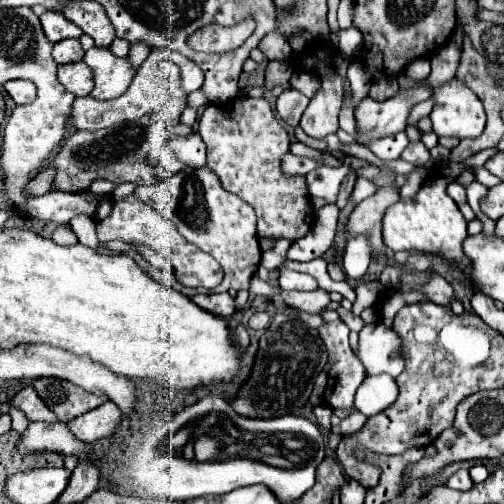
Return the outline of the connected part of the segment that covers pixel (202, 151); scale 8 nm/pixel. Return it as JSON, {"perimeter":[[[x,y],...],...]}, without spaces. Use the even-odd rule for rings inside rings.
{"perimeter":[[[198,133],[190,135],[174,135],[176,157],[188,167],[204,167],[206,165],[206,147]]]}

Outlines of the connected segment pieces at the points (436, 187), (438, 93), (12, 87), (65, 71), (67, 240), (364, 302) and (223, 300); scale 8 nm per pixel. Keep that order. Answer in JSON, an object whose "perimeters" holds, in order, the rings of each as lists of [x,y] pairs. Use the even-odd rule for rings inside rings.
{"perimeters":[[[[436,175],[434,183],[422,185],[414,197],[400,199],[398,203],[390,205],[382,219],[384,245],[392,251],[418,249],[422,253],[434,253],[452,261],[454,269],[464,271],[468,265],[468,259],[462,253],[462,241],[468,237],[466,221],[458,211],[456,203],[452,201],[452,197],[446,193],[446,187],[448,187],[448,179],[444,175]]],[[[452,77],[444,85],[434,89],[436,105],[430,113],[434,123],[434,133],[438,137],[478,137],[484,131],[486,113],[482,101],[462,83],[462,79]]],[[[22,79],[8,81],[8,83],[4,83],[4,89],[6,89],[8,95],[14,99],[16,105],[30,103],[30,101],[36,97],[36,87],[34,87],[34,83],[30,83],[30,81],[22,81]]],[[[84,61],[58,65],[58,81],[66,87],[66,91],[74,93],[76,97],[90,95],[90,91],[94,89],[94,75]]],[[[58,225],[50,237],[54,243],[60,243],[60,245],[74,245],[78,243],[78,237],[76,233],[72,231],[70,225]]],[[[378,280],[370,282],[359,282],[355,289],[357,299],[352,307],[352,315],[360,316],[361,312],[371,307],[384,293],[385,288]]],[[[212,293],[212,295],[194,295],[194,303],[204,311],[210,311],[218,317],[232,317],[234,315],[234,299],[228,293]]]]}

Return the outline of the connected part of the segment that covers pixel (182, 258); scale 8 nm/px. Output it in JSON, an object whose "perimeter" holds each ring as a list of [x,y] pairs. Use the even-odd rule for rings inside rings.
{"perimeter":[[[134,193],[120,199],[120,201],[114,201],[110,215],[96,223],[96,233],[102,243],[118,239],[128,245],[146,245],[146,247],[162,253],[174,265],[178,281],[186,287],[212,289],[222,281],[222,267],[218,267],[214,257],[206,255],[204,251],[200,251],[198,247],[194,247],[192,243],[182,239],[182,235],[178,235],[178,231],[172,223],[162,219],[148,203],[142,203]]]}

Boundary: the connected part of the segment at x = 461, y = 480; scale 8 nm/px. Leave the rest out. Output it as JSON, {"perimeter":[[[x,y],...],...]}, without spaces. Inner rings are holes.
{"perimeter":[[[460,469],[454,475],[450,475],[450,479],[448,479],[446,485],[452,487],[452,489],[458,489],[458,491],[468,491],[472,487],[472,479],[470,479],[468,469]]]}

